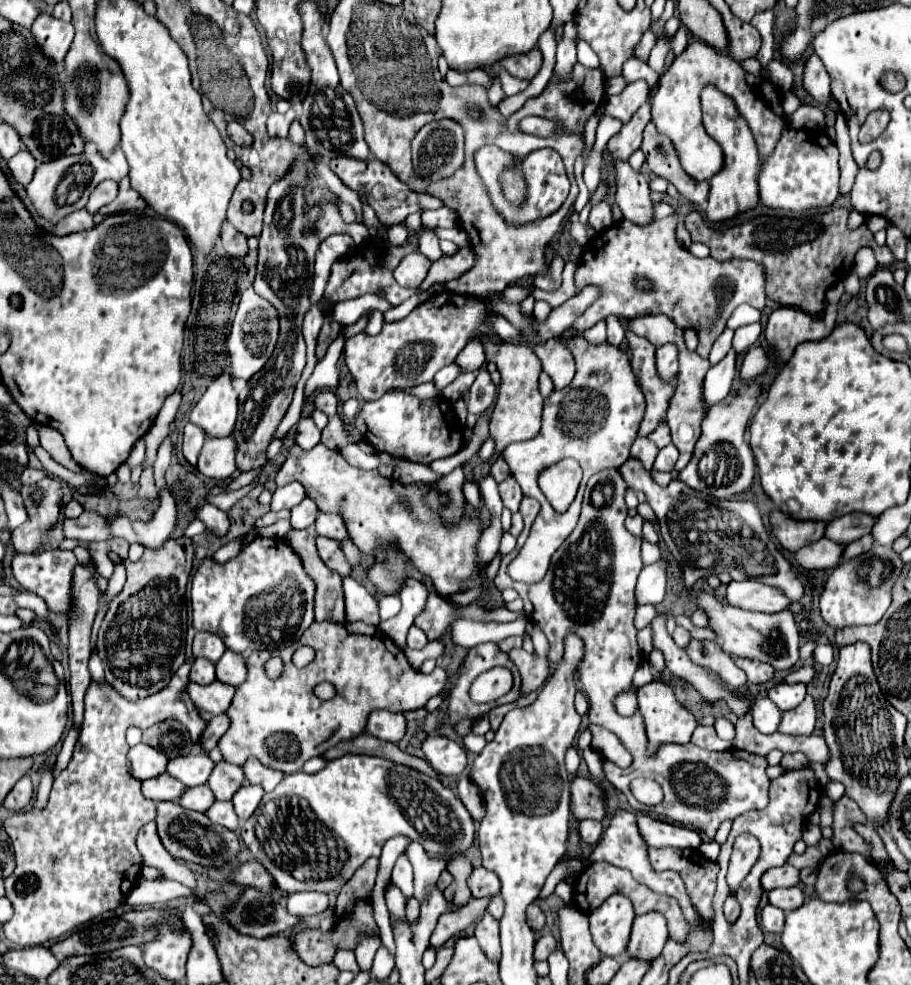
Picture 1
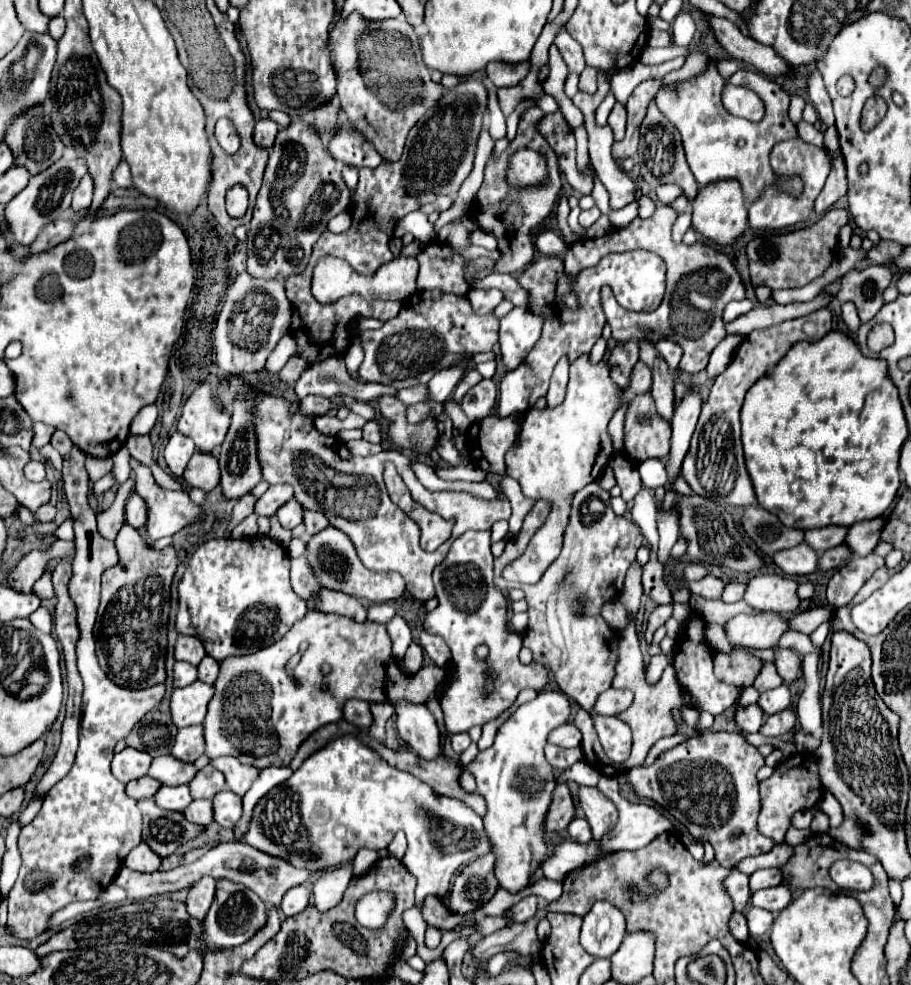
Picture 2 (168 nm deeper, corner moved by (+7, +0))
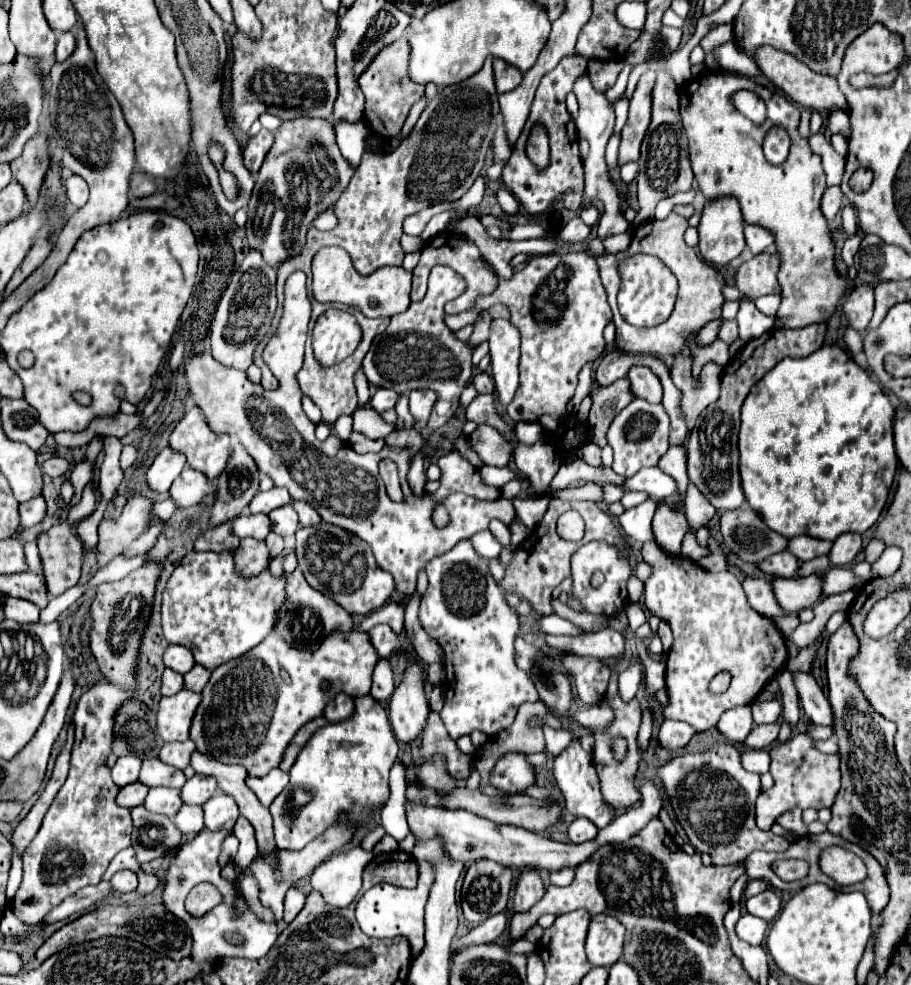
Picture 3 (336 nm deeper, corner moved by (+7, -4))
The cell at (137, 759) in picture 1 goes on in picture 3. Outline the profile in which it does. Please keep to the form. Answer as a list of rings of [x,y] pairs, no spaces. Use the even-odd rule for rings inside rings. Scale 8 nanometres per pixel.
[[[126,755],[126,757],[120,757],[116,761],[116,765],[112,767],[112,779],[118,787],[124,787],[124,785],[130,785],[134,781],[138,781],[138,771],[140,771],[140,765],[142,761],[134,755]]]

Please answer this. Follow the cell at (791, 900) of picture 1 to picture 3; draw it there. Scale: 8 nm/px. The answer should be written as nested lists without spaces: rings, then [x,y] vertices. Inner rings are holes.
[[[766,889],[764,893],[750,897],[746,909],[750,915],[756,915],[764,921],[772,921],[780,913],[780,897],[772,889]]]

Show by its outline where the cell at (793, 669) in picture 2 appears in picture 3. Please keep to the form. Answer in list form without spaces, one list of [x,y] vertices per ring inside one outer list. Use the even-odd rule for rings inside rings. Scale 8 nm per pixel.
[[[798,673],[798,675],[794,675],[794,683],[798,687],[800,701],[802,701],[802,707],[804,707],[806,715],[808,715],[808,719],[812,719],[818,725],[832,727],[834,711],[830,707],[828,697],[818,687],[816,679],[810,673]]]

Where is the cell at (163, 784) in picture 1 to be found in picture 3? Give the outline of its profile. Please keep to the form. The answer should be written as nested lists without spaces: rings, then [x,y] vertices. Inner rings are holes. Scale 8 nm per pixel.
[[[140,781],[136,783],[130,783],[126,787],[122,787],[116,795],[116,803],[120,807],[126,807],[126,809],[132,809],[136,805],[142,805],[142,801],[146,799],[146,793],[148,793],[148,787],[142,785]]]

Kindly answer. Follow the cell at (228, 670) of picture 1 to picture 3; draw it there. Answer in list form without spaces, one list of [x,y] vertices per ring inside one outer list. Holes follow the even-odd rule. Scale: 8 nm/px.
[[[194,665],[186,675],[184,675],[184,687],[194,691],[194,693],[200,693],[206,685],[206,681],[210,679],[210,671],[208,669],[202,669],[202,665]]]

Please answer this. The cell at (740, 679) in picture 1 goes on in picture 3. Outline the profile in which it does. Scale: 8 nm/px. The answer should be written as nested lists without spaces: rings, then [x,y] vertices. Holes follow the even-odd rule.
[[[726,671],[718,673],[718,675],[716,675],[716,677],[710,681],[710,685],[708,685],[710,693],[714,693],[714,695],[724,693],[728,687],[730,687],[730,673],[726,673]]]

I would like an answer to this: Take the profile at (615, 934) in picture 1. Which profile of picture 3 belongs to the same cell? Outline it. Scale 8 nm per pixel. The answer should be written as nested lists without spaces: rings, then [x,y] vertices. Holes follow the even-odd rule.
[[[594,915],[586,937],[586,955],[594,967],[612,967],[622,957],[624,929],[610,915]]]

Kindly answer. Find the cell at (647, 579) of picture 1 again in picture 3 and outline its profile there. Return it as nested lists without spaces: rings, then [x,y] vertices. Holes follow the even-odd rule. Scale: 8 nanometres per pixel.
[[[670,447],[666,451],[666,455],[660,457],[658,467],[664,473],[670,473],[678,481],[678,489],[682,489],[682,493],[686,493],[688,475],[686,475],[686,451],[684,451],[684,447]]]

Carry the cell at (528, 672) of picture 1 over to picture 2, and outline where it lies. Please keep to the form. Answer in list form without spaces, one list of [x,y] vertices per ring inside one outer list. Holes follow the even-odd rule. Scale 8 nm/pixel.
[[[490,531],[464,533],[452,543],[442,565],[434,569],[434,587],[440,603],[426,615],[424,629],[428,633],[440,635],[452,651],[454,681],[440,699],[444,725],[450,735],[468,731],[474,725],[484,725],[486,721],[498,717],[504,709],[508,709],[522,689],[530,687],[540,691],[550,681],[550,673],[544,665],[536,661],[532,661],[530,665],[522,665],[518,659],[522,637],[506,629],[508,599],[494,587],[492,581],[494,557],[490,553],[490,543]],[[478,645],[488,645],[490,655],[486,661],[478,661],[474,657],[474,649]],[[486,675],[492,675],[496,683],[496,689],[490,695],[482,695]]]

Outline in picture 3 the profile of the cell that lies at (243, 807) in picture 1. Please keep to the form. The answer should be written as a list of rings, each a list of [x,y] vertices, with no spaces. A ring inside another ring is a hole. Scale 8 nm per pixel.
[[[216,793],[204,805],[204,825],[208,829],[232,829],[240,811],[234,797],[226,793]]]

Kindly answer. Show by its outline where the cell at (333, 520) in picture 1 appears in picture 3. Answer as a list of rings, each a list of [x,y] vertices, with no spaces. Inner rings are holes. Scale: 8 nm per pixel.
[[[292,501],[292,507],[296,509],[298,517],[300,517],[300,523],[306,527],[306,525],[318,525],[320,523],[320,515],[304,501]]]

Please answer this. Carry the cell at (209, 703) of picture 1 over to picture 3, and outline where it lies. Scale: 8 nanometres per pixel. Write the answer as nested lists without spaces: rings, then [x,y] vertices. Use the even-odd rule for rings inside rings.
[[[188,689],[178,691],[172,697],[162,697],[156,713],[158,735],[166,741],[186,741],[190,731],[190,721],[194,717],[194,709],[198,707],[200,695],[190,693]]]

